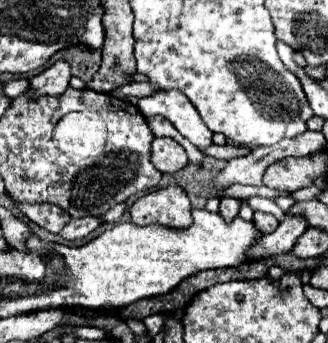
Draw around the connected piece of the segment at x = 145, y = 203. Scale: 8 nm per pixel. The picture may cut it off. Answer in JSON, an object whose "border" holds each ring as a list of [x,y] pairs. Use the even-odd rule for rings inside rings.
{"border":[[[166,186],[138,198],[130,206],[132,222],[138,226],[162,224],[168,228],[186,228],[192,224],[190,200],[180,186]]]}

